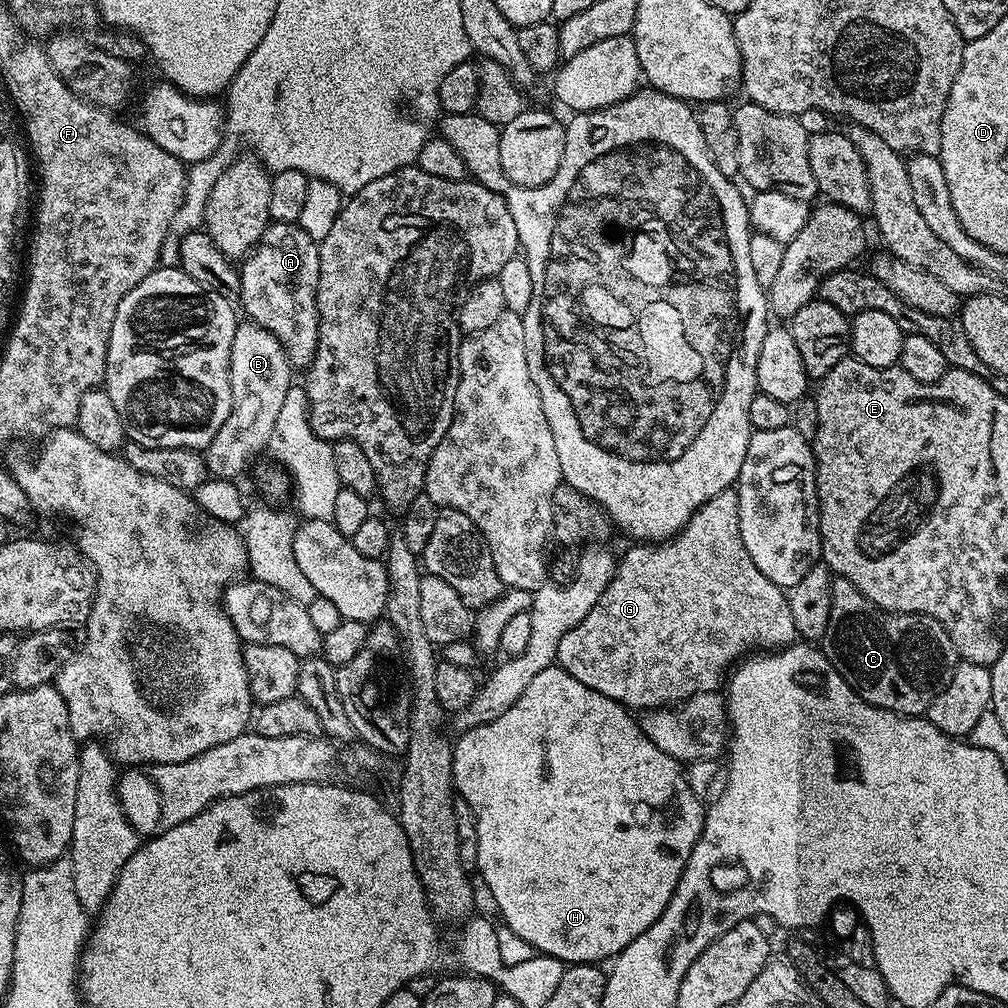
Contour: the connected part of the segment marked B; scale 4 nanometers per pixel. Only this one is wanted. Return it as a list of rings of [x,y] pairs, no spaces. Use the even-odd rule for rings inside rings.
[[[251,322],[237,323],[234,346],[230,346],[232,409],[226,422],[222,422],[222,430],[214,434],[203,453],[204,462],[213,477],[235,481],[247,470],[256,452],[273,443],[286,390],[294,386],[292,375],[293,366],[278,338],[274,338],[270,330]]]

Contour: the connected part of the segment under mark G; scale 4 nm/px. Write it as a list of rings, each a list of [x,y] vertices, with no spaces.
[[[729,490],[714,494],[714,498],[704,503],[672,539],[657,543],[655,546],[632,547],[636,548],[630,549],[625,554],[624,560],[622,556],[615,576],[606,586],[602,598],[598,598],[594,610],[590,610],[590,614],[586,614],[586,618],[582,618],[582,622],[578,622],[578,626],[574,626],[574,630],[570,630],[566,638],[562,638],[562,642],[558,642],[556,664],[564,668],[566,674],[578,678],[582,686],[590,686],[590,690],[598,690],[598,694],[606,694],[606,698],[617,700],[629,710],[667,708],[674,704],[681,704],[683,700],[697,696],[700,692],[717,691],[725,683],[733,665],[745,654],[753,650],[779,650],[787,648],[789,644],[797,643],[798,637],[794,630],[794,617],[790,614],[788,592],[779,588],[774,582],[770,582],[770,578],[766,578],[766,574],[762,574],[762,570],[754,566],[750,554],[746,554],[746,545],[742,542],[742,530],[738,526],[736,491]]]

